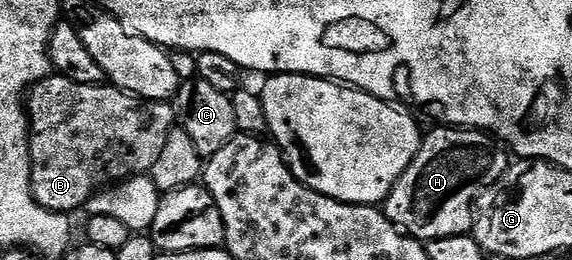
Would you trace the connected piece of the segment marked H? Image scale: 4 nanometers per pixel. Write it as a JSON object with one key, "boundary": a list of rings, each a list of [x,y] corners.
{"boundary":[[[438,126],[431,130],[434,131],[431,134],[429,131],[423,137],[422,147],[416,152],[412,164],[408,164],[404,176],[400,176],[384,203],[385,216],[393,226],[426,244],[435,238],[469,235],[474,228],[474,207],[478,197],[486,187],[502,179],[508,165],[507,151],[491,135],[481,130],[457,126]]]}

